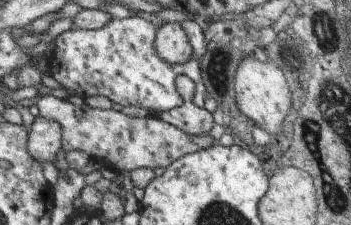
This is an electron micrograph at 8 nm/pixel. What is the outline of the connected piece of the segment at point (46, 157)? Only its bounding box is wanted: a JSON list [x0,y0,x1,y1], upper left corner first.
[30,116,64,163]

